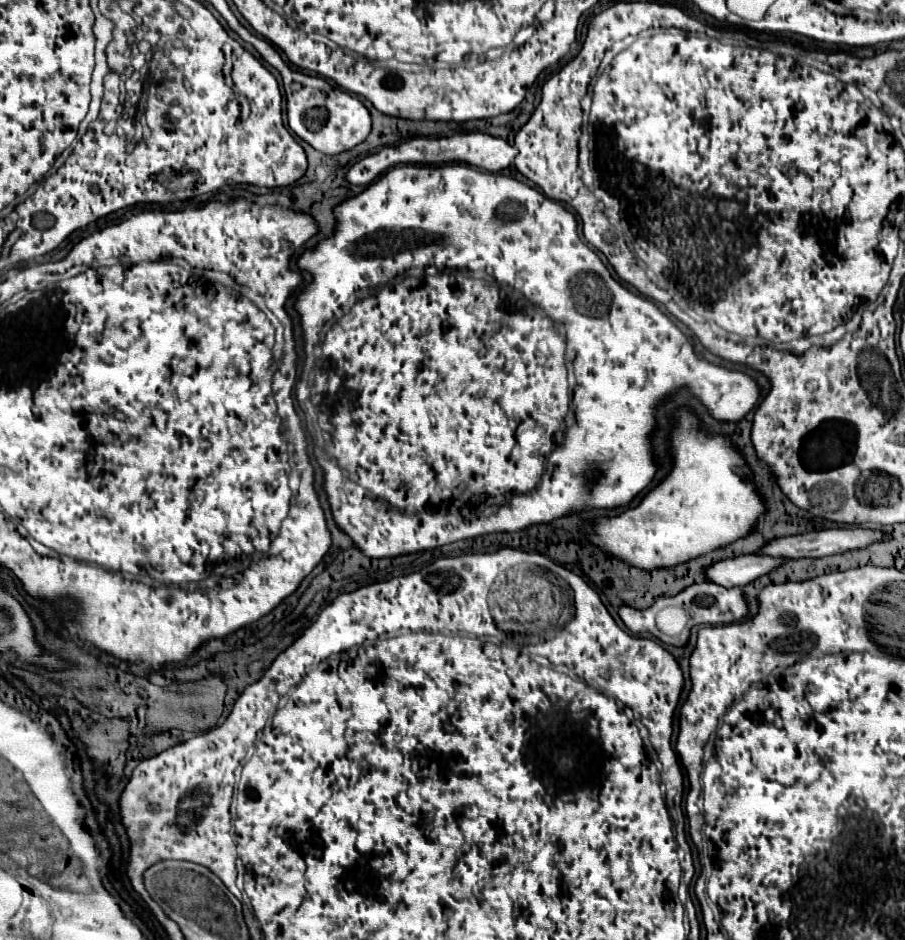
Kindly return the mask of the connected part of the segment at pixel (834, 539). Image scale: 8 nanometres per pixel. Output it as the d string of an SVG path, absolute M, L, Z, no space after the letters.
M821 529L795 537L781 537L771 541L761 549L771 557L787 557L787 559L819 559L827 555L837 555L853 549L865 549L873 543L879 543L887 537L887 533L877 529Z

